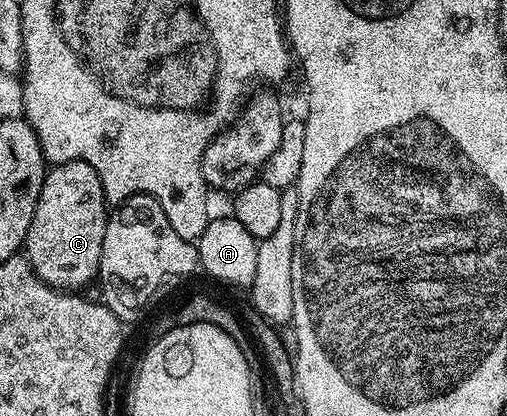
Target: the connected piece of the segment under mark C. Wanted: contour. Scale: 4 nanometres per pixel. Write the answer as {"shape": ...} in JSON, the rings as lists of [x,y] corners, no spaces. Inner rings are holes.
{"shape":[[[67,161],[61,165],[53,165],[45,172],[44,182],[42,183],[42,191],[38,195],[38,203],[34,207],[34,219],[30,223],[30,231],[24,240],[24,247],[22,250],[23,256],[27,257],[32,265],[32,270],[37,277],[41,277],[47,285],[51,285],[53,289],[62,289],[65,291],[80,291],[83,285],[88,285],[97,278],[100,272],[100,260],[102,259],[102,239],[106,235],[106,227],[108,226],[108,219],[110,216],[109,206],[104,199],[104,192],[102,191],[102,183],[98,171],[94,171],[94,167],[90,167],[90,163],[85,161]]]}

